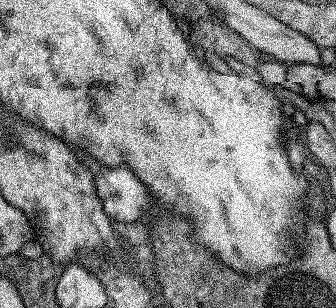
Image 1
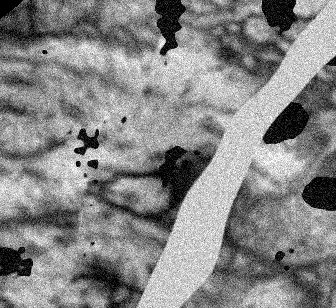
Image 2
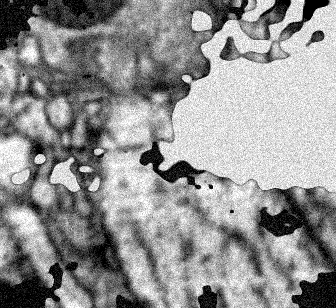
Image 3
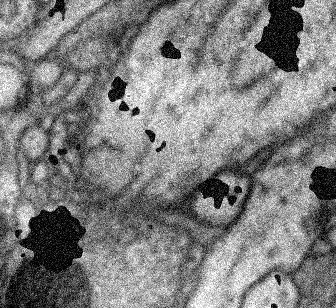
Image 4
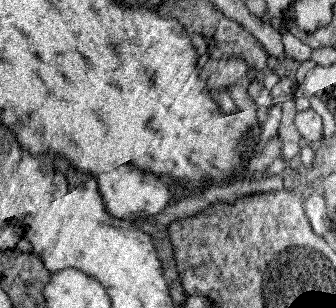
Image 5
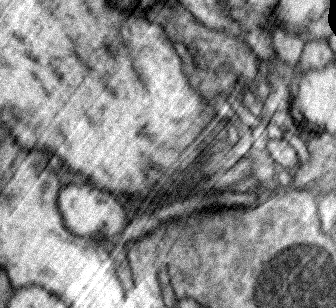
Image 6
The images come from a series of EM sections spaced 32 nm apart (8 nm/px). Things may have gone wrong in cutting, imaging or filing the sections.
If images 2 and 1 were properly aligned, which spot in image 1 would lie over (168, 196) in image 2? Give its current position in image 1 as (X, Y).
(137, 214)

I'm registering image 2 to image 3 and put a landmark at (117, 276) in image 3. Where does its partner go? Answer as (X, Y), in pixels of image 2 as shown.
(65, 28)

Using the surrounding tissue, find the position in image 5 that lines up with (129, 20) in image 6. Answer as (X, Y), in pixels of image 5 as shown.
(136, 19)

